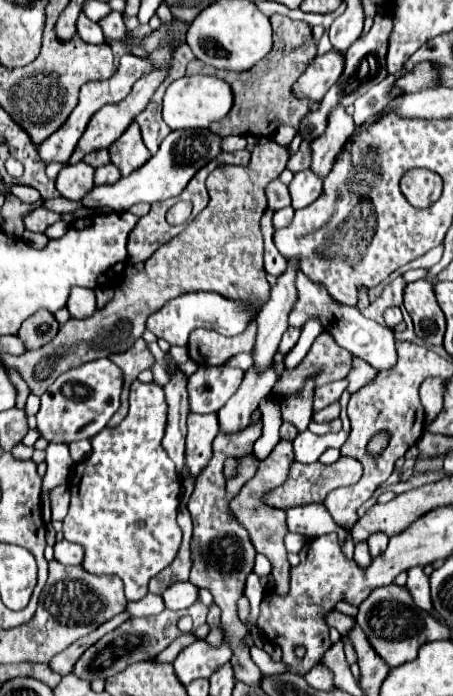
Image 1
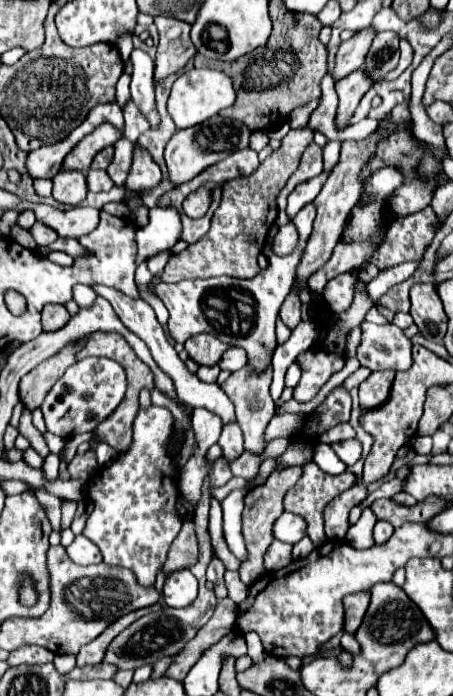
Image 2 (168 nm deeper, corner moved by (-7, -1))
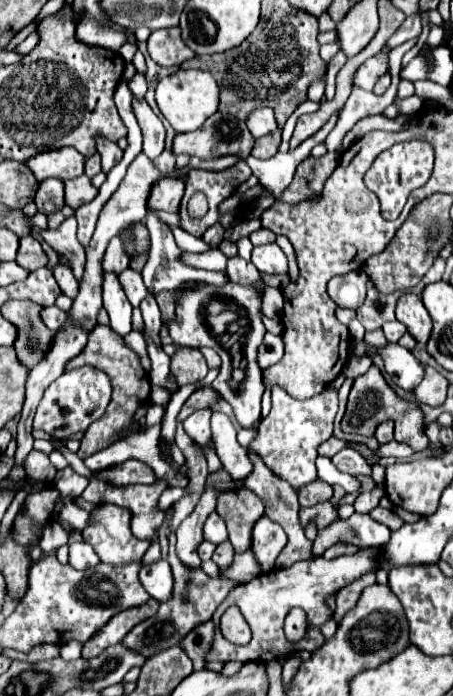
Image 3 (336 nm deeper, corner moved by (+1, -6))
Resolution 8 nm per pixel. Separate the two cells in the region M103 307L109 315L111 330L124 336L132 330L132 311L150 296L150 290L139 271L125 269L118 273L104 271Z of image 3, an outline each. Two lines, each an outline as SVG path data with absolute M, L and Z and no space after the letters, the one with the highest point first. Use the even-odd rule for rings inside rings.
M128 268L118 275L119 282L121 282L123 290L127 295L127 300L131 302L131 306L133 308L140 307L141 302L151 295L141 273L135 271L135 269Z
M104 271L101 290L103 307L109 315L111 330L123 337L132 330L134 308L127 300L118 273Z

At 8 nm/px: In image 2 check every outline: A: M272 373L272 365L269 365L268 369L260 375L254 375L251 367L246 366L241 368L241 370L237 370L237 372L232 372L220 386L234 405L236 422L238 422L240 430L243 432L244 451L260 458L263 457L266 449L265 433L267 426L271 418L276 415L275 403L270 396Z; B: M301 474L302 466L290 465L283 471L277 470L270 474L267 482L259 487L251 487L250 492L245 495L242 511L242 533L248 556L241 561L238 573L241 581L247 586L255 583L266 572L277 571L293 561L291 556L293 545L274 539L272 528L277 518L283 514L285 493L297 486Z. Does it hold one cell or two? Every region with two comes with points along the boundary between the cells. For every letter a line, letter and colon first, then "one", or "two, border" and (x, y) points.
A: one
B: two, border (273, 538), (263, 554), (263, 566), (266, 571)

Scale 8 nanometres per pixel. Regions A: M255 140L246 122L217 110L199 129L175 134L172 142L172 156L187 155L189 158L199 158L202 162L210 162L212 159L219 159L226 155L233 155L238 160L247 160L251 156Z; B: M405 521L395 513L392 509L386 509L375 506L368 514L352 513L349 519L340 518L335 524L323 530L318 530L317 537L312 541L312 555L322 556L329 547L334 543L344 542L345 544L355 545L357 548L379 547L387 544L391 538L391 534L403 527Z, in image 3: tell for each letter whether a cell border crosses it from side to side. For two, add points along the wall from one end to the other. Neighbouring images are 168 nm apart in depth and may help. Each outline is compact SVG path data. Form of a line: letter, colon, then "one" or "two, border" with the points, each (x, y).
A: one
B: two, border (367, 514), (380, 522), (392, 531)

